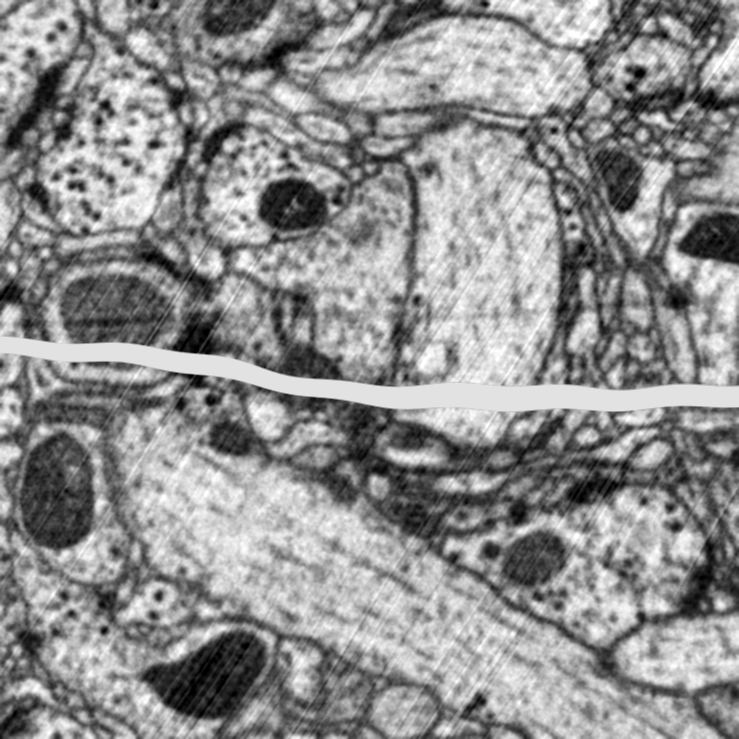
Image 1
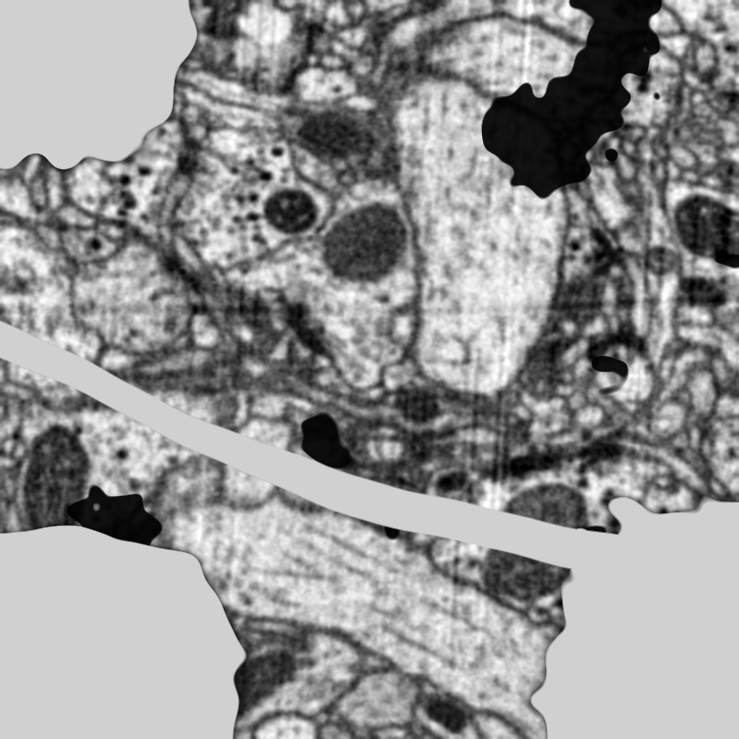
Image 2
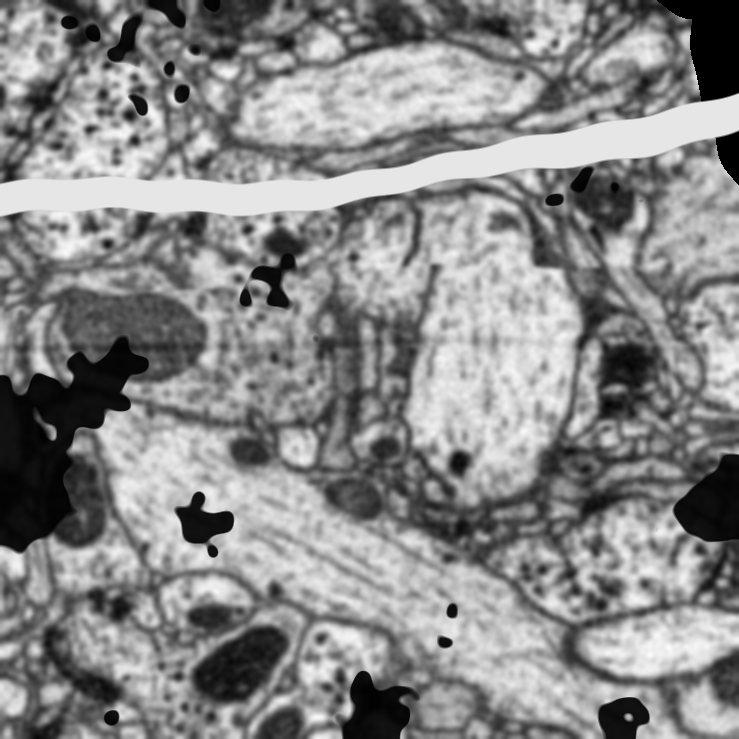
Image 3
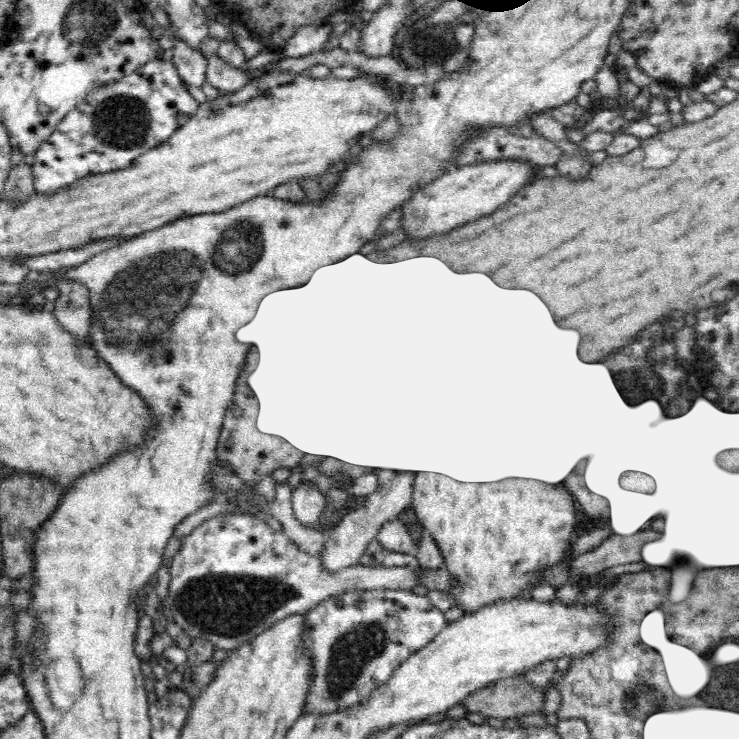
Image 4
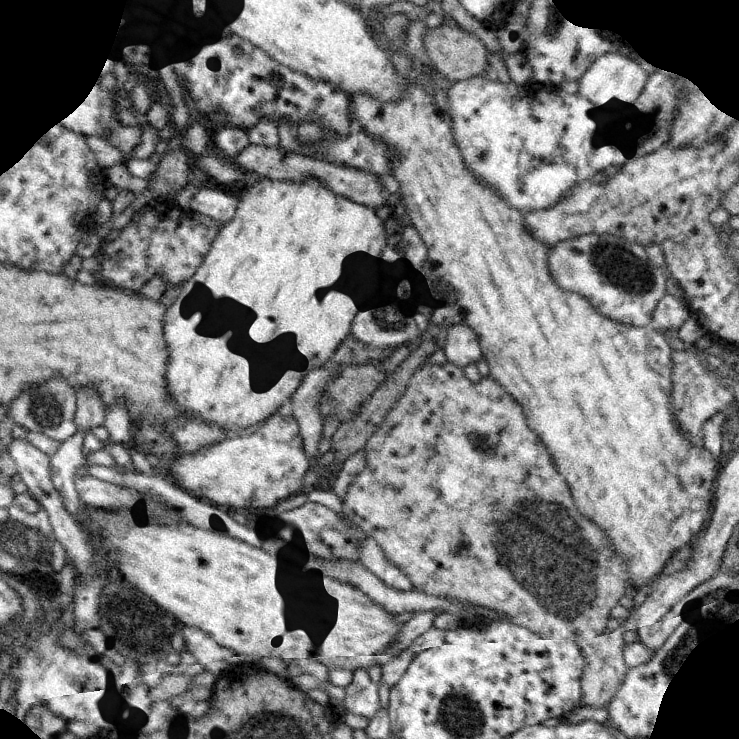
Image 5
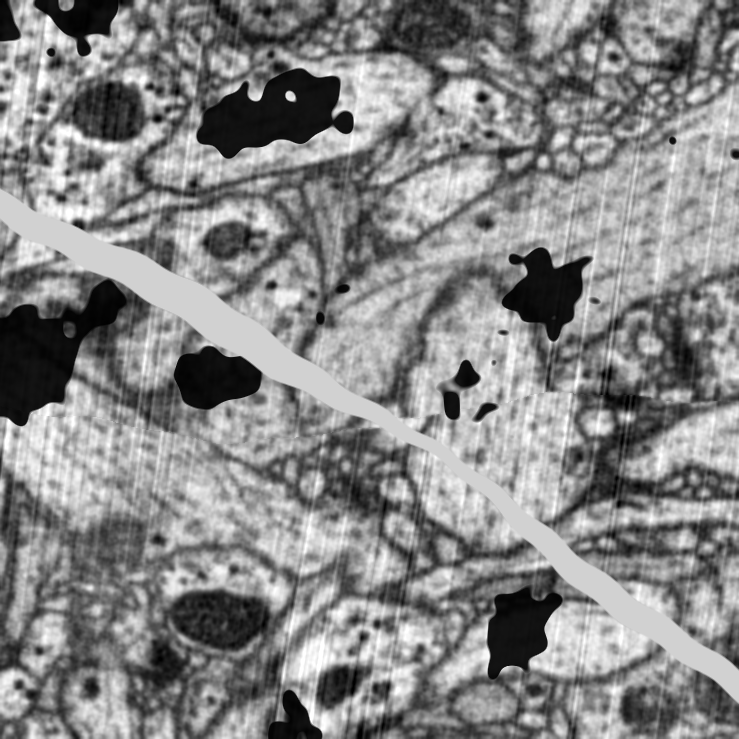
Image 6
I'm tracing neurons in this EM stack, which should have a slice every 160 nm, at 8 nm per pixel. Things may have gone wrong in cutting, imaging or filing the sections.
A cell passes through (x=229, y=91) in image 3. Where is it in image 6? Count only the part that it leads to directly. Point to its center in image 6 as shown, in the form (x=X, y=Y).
(x=191, y=51)

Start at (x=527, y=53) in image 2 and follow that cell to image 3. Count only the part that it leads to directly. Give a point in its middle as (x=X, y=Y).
(x=376, y=95)

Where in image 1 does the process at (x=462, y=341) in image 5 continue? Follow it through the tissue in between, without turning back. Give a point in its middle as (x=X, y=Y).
(x=272, y=420)

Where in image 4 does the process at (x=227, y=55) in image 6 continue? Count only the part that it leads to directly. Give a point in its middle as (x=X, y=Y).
(x=219, y=75)

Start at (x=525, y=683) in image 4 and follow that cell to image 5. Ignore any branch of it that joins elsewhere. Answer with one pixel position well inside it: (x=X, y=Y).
(x=456, y=55)

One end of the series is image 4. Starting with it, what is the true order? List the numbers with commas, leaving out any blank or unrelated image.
4, 6, 5, 3, 1, 2

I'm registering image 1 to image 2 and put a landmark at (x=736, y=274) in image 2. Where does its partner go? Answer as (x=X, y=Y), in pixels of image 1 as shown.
(x=731, y=269)

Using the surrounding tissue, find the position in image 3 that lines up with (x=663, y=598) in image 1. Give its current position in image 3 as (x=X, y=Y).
(x=681, y=590)

